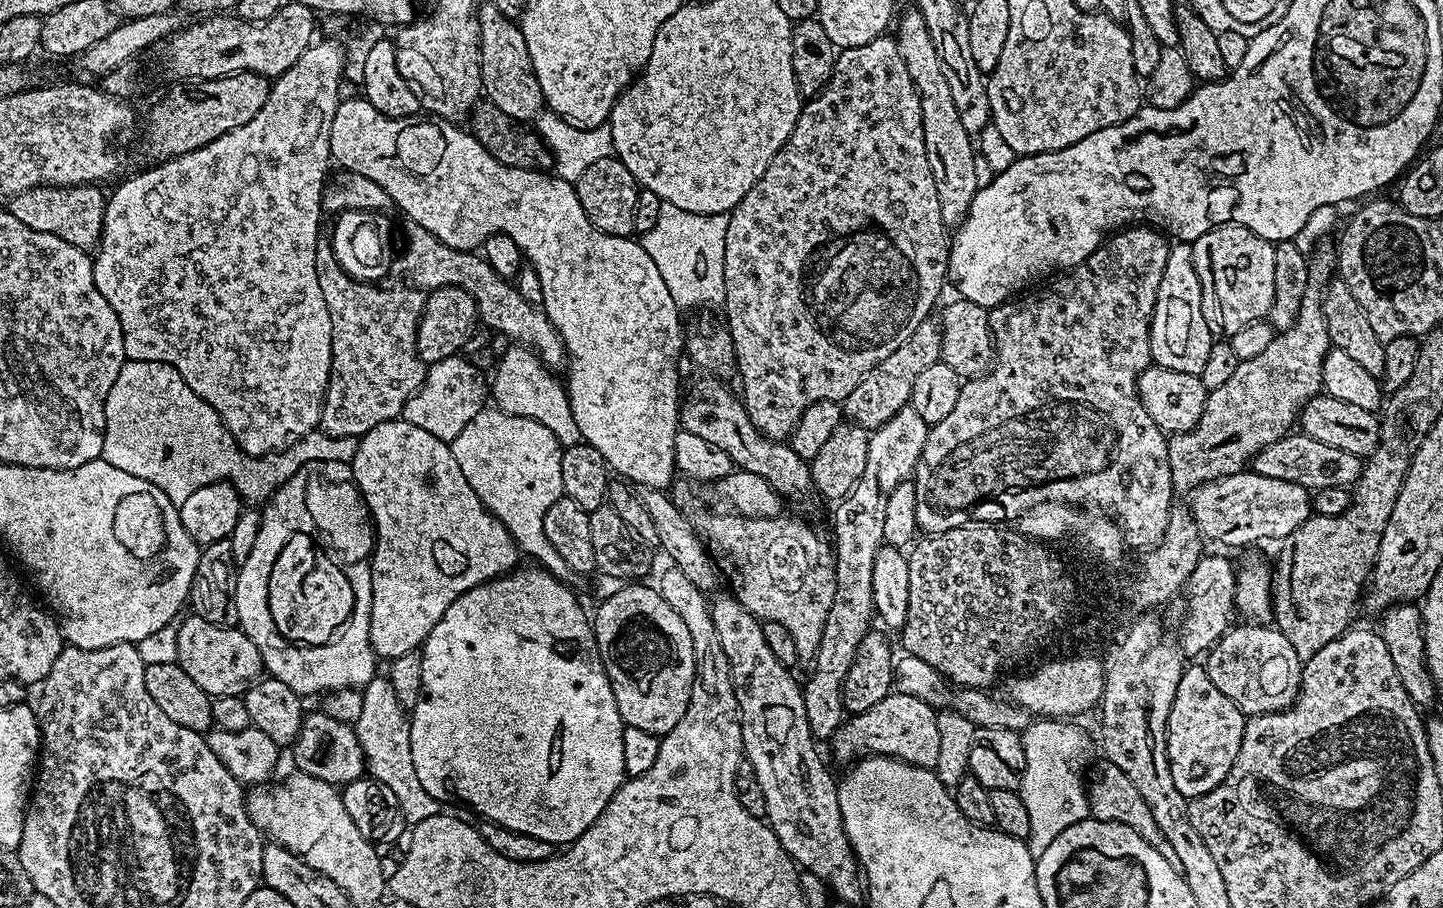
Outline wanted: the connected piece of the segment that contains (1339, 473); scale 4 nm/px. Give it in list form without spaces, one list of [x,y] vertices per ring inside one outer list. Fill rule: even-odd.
[[[1289,434],[1278,438],[1278,442],[1270,442],[1270,446],[1258,450],[1258,454],[1250,461],[1251,471],[1255,472],[1260,468],[1257,473],[1262,474],[1262,478],[1278,478],[1282,482],[1294,482],[1309,490],[1330,486],[1351,489],[1359,480],[1364,466],[1365,461],[1361,457],[1303,434]]]

